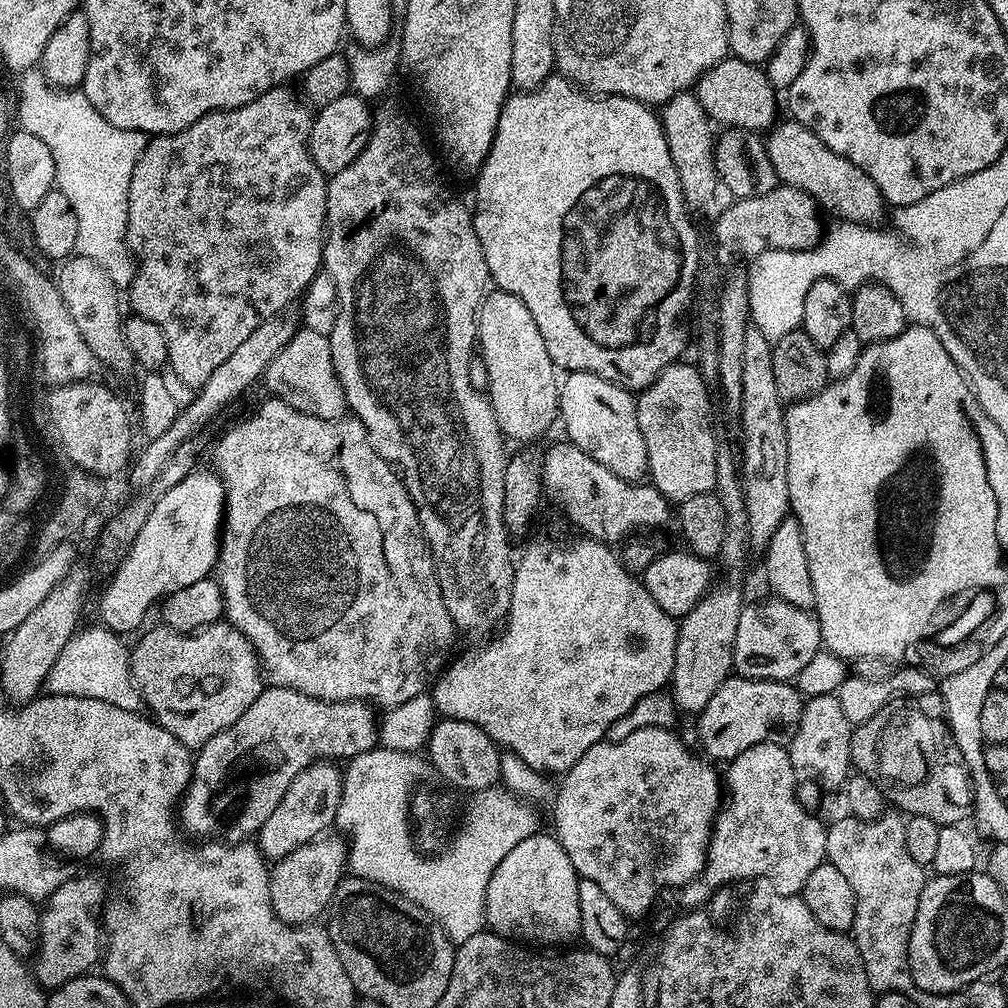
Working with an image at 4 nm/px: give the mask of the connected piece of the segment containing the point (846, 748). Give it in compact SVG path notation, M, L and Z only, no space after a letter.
M836 694L831 696L809 696L804 700L804 709L796 731L787 741L788 757L801 773L809 772L821 789L843 789L853 771L850 742L854 725L847 720L845 711Z

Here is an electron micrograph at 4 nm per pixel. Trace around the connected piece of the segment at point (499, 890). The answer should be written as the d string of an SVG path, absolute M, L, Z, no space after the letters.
M537 834L518 842L502 862L494 870L490 882L486 886L486 914L484 919L487 927L499 936L506 936L517 942L536 942L541 940L544 946L560 946L563 940L579 937L580 919L578 918L578 882L570 858L566 858L566 850L562 850L555 835Z

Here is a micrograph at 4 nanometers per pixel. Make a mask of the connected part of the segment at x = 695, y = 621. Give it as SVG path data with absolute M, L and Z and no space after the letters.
M736 580L713 583L692 609L679 617L678 642L670 681L670 695L681 713L698 714L718 694L718 686L733 675L734 634L738 634L738 618L746 603L744 592Z

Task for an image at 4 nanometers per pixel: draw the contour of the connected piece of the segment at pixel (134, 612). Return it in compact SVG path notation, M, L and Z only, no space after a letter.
M195 470L159 498L128 551L115 565L116 573L100 596L103 627L117 634L132 632L152 607L182 586L213 575L224 523L224 483L215 471Z

